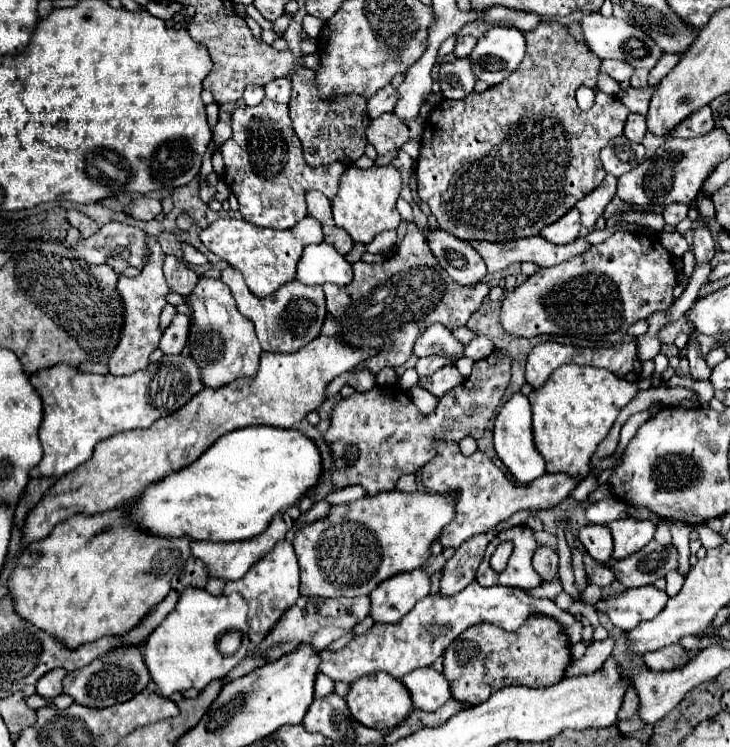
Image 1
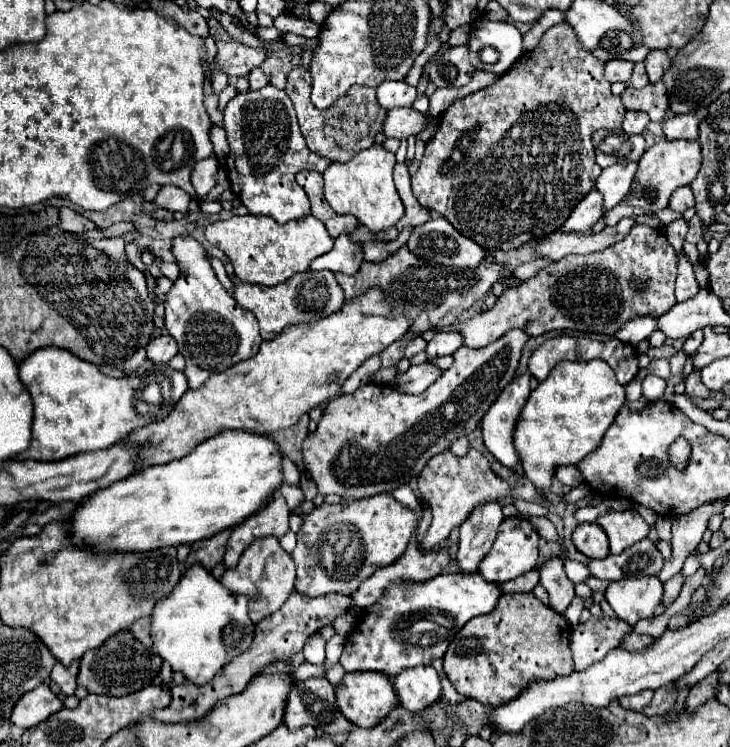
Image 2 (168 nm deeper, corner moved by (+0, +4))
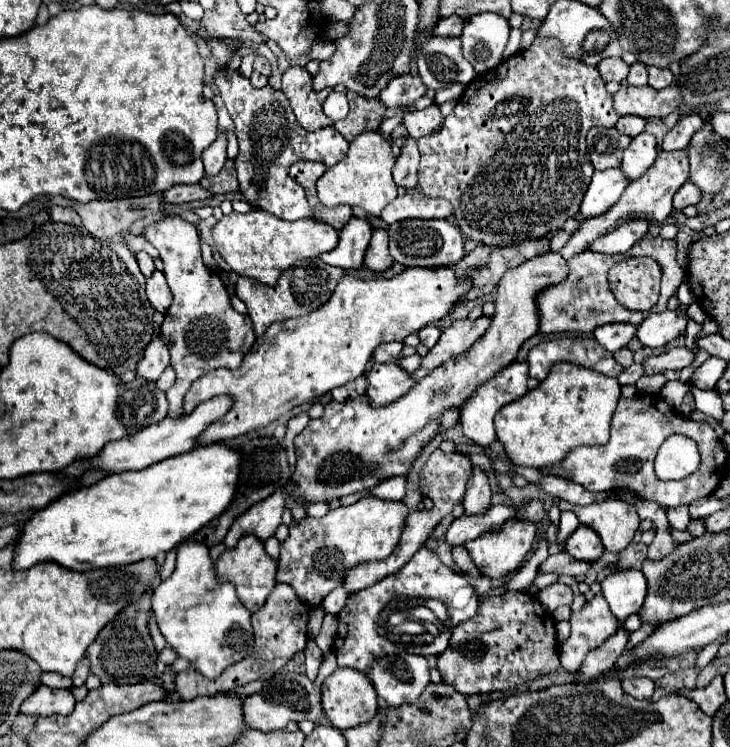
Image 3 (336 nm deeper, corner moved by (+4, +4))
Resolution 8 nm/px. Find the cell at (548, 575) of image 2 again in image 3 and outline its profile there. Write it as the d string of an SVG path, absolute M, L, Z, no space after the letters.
M553 583L545 589L541 589L537 593L537 599L543 603L543 607L553 613L557 607L561 605L571 605L573 601L573 591L569 589L569 585L563 585L563 583Z

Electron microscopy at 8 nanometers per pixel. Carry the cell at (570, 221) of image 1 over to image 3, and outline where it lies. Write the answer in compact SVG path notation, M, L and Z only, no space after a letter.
M619 167L595 171L581 203L581 217L593 217L607 211L621 197L627 183Z

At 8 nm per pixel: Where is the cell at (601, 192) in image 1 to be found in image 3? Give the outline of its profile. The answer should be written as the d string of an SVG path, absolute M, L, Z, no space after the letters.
M641 133L635 135L629 143L629 147L623 151L625 153L625 161L621 163L621 169L625 171L625 177L629 181L637 179L639 175L643 175L655 161L657 157L657 139L651 133Z

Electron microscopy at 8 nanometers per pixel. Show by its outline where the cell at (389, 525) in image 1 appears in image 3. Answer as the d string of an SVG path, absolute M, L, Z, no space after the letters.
M363 497L349 507L341 505L331 509L321 519L305 517L301 523L291 523L289 537L281 545L277 583L293 587L295 595L307 605L321 605L321 599L333 591L333 587L341 585L345 571L365 561L385 559L393 553L407 515L407 507L399 501Z

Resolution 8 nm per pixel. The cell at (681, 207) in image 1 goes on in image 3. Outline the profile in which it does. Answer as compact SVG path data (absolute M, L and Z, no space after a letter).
M687 181L687 183L677 191L677 195L675 195L675 199L673 199L673 207L675 207L677 211L681 211L681 209L685 209L687 205L699 205L701 197L703 197L701 189L699 189L695 183Z

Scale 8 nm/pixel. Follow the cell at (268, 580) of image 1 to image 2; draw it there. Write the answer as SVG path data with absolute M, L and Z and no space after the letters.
M275 537L257 539L257 543L251 543L249 549L241 555L237 567L225 571L225 575L221 577L221 583L231 593L243 593L249 597L249 617L253 623L259 623L261 619L275 613L293 593L295 563L293 563L293 557L279 545Z

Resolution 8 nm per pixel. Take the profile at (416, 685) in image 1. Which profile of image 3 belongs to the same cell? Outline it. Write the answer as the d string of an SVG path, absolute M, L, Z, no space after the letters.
M405 651L375 659L365 675L373 683L377 695L389 707L413 703L417 695L421 695L421 691L429 685L427 659Z

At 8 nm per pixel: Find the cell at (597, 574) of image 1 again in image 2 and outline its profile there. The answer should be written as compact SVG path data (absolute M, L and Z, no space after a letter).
M565 561L565 573L573 583L585 583L591 577L587 563L577 563L577 561Z

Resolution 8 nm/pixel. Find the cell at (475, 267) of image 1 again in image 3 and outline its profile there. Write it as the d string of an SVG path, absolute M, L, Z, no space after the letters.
M403 219L387 227L389 233L389 253L395 263L405 267L437 267L437 265L455 265L463 259L463 235L457 225L447 219Z

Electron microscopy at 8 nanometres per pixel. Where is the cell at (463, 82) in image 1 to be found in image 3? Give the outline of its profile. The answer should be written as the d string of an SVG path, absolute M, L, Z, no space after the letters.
M429 37L417 51L417 65L429 89L443 89L455 83L469 85L477 77L471 63L461 55L459 37Z

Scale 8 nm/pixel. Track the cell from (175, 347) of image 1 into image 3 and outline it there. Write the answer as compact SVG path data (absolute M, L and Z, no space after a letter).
M155 337L145 349L145 357L139 361L135 373L147 381L157 381L165 367L169 365L169 349L165 347L161 337Z

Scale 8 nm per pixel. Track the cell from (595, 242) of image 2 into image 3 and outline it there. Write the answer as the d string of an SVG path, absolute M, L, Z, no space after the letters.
M645 221L623 223L617 229L603 235L601 239L597 239L591 245L591 249L599 251L599 253L609 253L609 255L627 253L635 245L635 241L639 241L647 233L647 227L649 227L649 223L645 223Z

